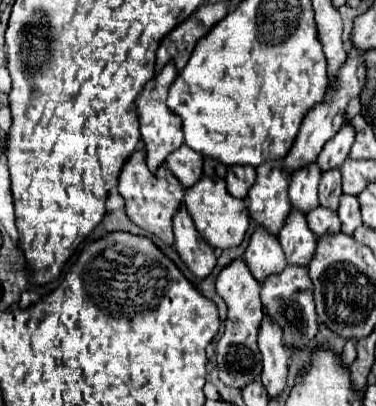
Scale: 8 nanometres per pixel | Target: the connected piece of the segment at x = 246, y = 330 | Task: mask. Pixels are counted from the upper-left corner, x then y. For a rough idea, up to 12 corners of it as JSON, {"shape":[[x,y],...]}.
{"shape":[[233,259],[217,275],[229,313],[219,379],[243,389],[261,375],[261,283]]}

